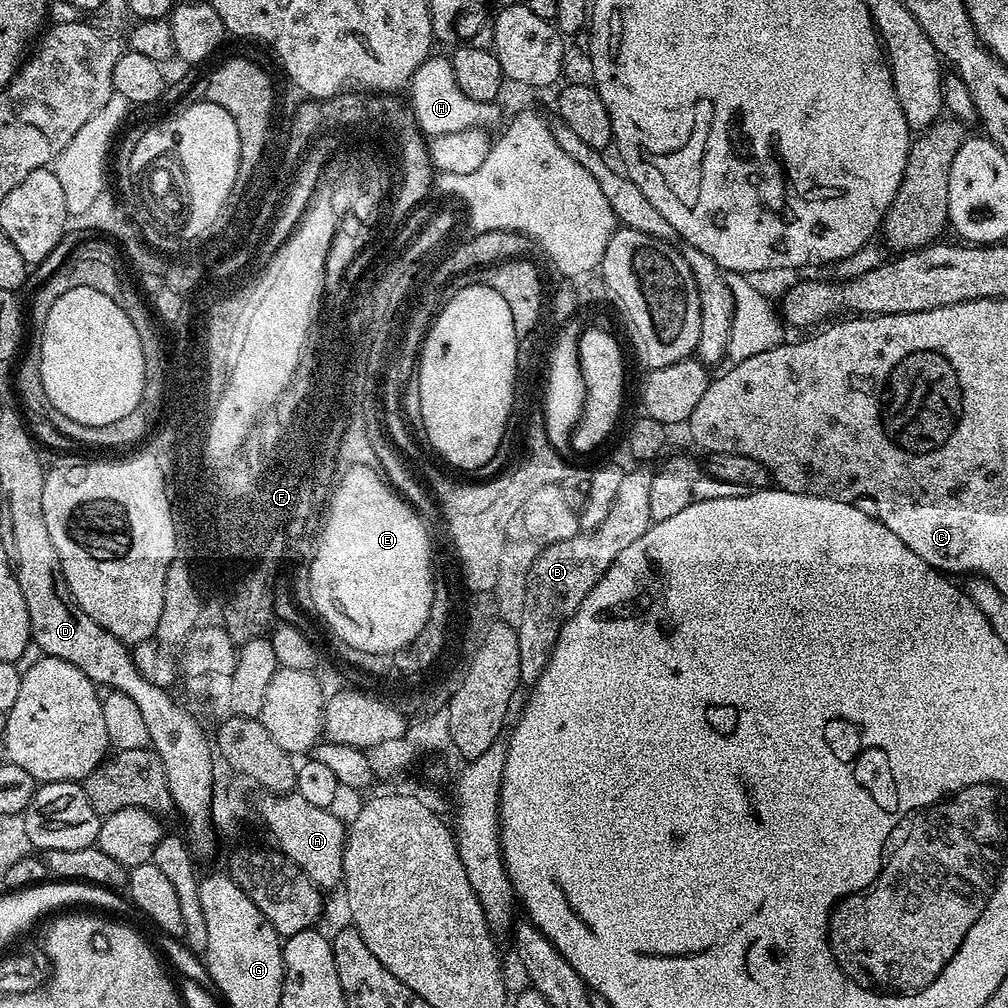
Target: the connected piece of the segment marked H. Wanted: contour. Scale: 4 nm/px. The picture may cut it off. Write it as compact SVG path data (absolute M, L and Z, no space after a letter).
M433 54L424 60L422 66L418 66L418 70L412 75L411 88L410 107L416 125L425 137L484 130L489 127L487 124L501 123L500 112L495 103L474 102L474 98L466 98L466 94L458 90L458 82L454 82L452 62L447 55Z

